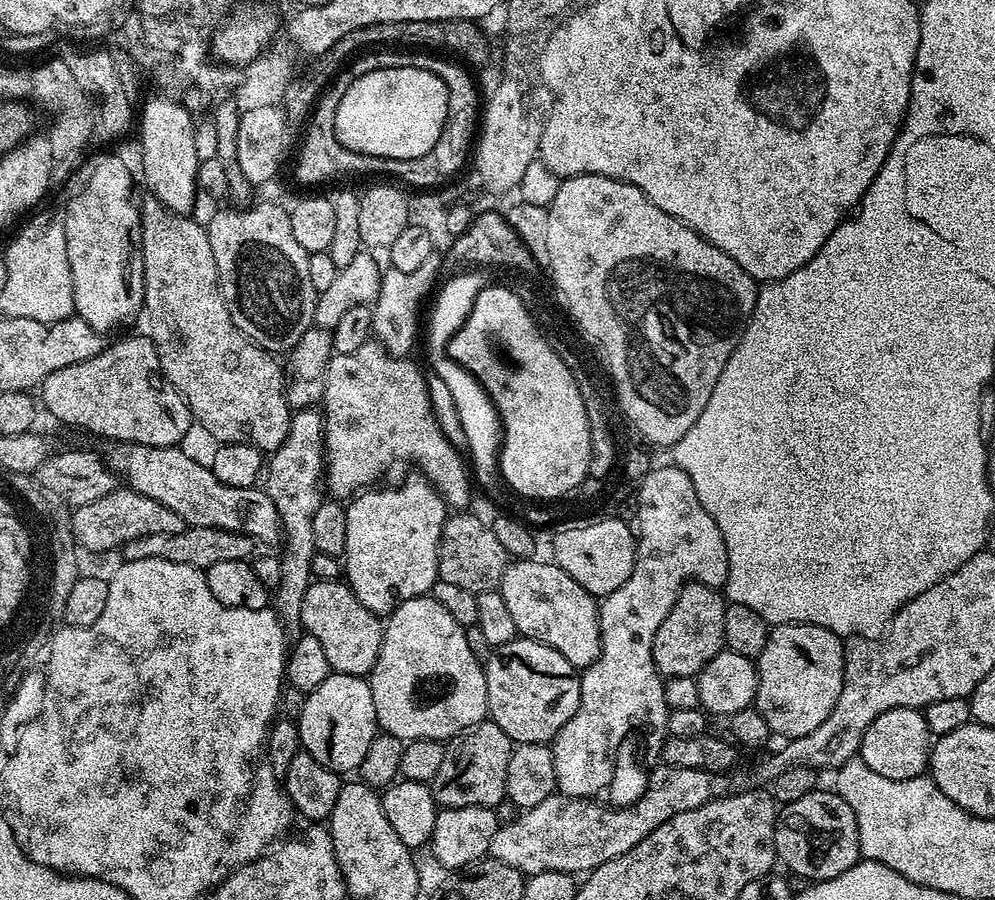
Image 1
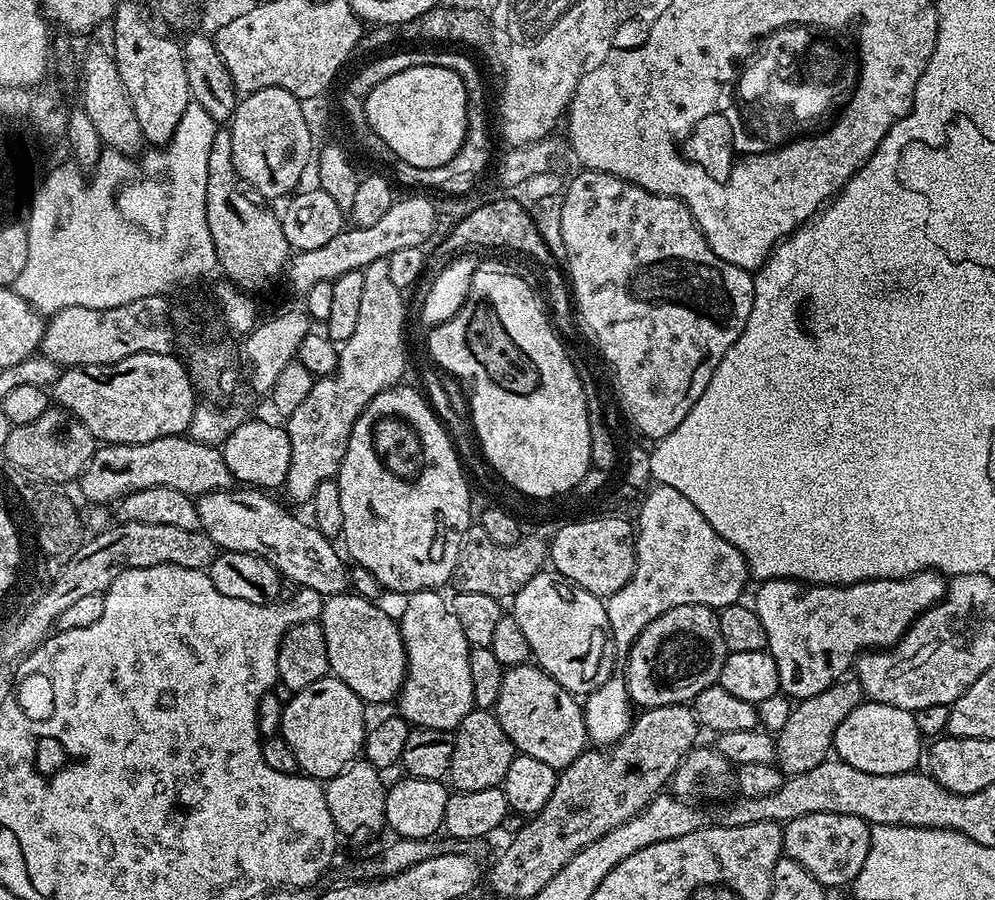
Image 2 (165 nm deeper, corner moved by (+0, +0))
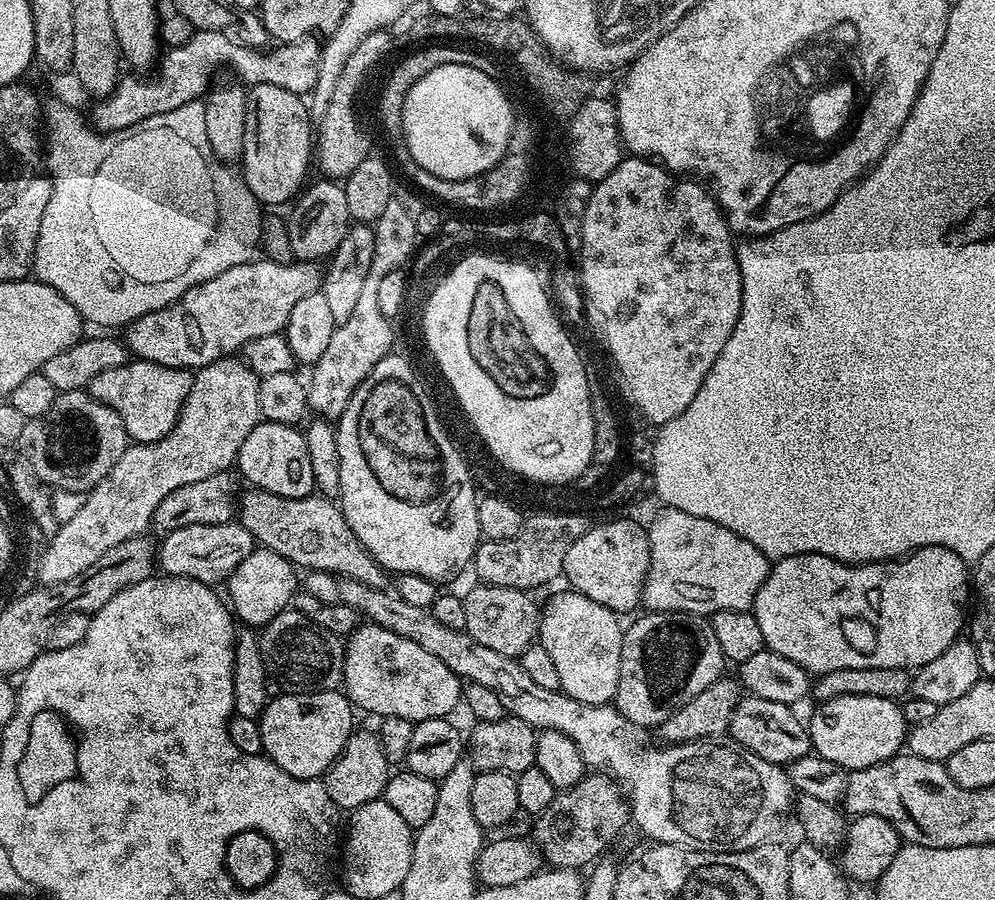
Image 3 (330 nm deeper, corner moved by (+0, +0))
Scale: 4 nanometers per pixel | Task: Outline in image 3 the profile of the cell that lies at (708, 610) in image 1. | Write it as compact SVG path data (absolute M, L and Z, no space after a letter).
M650 612L644 616L637 615L632 625L623 629L622 654L618 670L618 686L614 707L627 720L640 725L645 730L655 729L670 714L677 712L690 698L695 698L706 690L714 681L725 675L726 661L722 654L722 646L718 646L718 638L714 634L714 626L707 615L694 612Z

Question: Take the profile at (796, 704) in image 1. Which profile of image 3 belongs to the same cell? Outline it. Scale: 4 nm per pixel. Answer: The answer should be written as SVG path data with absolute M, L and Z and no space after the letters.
M926 546L917 548L899 560L886 560L871 564L844 564L822 554L794 554L783 556L775 561L768 569L766 582L756 595L756 601L751 606L751 612L758 618L758 626L762 626L762 638L767 651L782 654L782 658L790 658L790 662L798 662L798 666L805 668L810 674L817 677L826 675L830 670L850 670L851 668L907 668L915 670L921 668L926 662L934 662L938 654L942 654L965 631L966 616L964 620L964 607L970 604L970 568L965 564L954 550L946 550L942 546Z

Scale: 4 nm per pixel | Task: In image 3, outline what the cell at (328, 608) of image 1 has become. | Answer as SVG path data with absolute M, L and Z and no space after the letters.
M371 622L357 626L347 637L344 645L344 679L343 691L357 709L373 712L376 718L393 716L406 718L413 722L421 720L438 720L451 717L452 711L462 704L462 681L442 662L442 658L434 658L434 654L426 654L422 646L410 642L410 638L402 638L402 634L394 634L394 630L386 630Z

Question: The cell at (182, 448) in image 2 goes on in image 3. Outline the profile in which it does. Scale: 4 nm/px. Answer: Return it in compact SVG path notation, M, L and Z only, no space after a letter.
M249 487L247 491L238 500L238 522L250 530L253 541L259 547L282 554L282 558L300 570L308 568L312 572L331 572L337 577L362 582L371 588L383 589L387 585L389 573L369 554L366 546L358 542L339 503L319 494L282 498L278 494L263 492L260 488Z

